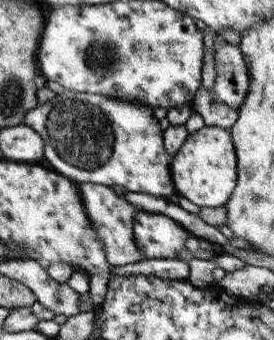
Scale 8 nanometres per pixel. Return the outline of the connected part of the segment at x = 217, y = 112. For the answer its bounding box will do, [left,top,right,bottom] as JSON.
[191,86,238,130]

